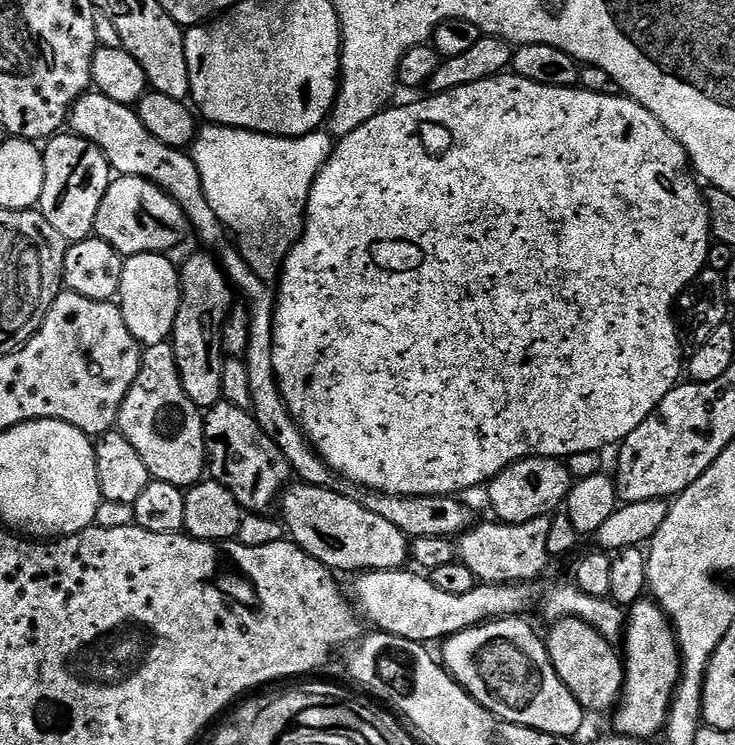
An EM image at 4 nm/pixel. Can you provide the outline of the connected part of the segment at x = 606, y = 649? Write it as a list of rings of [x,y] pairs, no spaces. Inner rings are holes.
[[[566,616],[555,621],[556,624],[546,632],[546,643],[548,645],[548,657],[562,682],[572,693],[577,702],[584,707],[585,713],[608,712],[611,713],[620,702],[620,697],[624,691],[624,669],[622,656],[619,651],[615,652],[613,641],[608,640],[594,626],[590,626],[585,620],[580,620],[576,616]]]

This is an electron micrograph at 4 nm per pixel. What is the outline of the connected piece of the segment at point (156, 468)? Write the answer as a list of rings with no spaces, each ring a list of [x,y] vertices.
[[[165,342],[144,348],[140,358],[138,378],[134,378],[122,402],[118,430],[128,439],[130,446],[138,450],[142,462],[146,462],[151,479],[170,482],[185,490],[205,479],[208,447],[204,441],[204,417],[205,413],[192,401],[190,394],[186,394],[182,386],[182,378],[171,343]]]

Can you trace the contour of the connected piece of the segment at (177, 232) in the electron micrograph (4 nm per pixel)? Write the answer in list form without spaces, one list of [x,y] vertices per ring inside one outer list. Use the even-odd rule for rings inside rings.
[[[117,175],[106,190],[106,198],[102,198],[102,206],[98,206],[98,218],[94,218],[92,231],[95,239],[114,246],[114,250],[127,258],[147,252],[171,253],[171,248],[178,247],[183,242],[184,235],[189,235],[190,225],[182,206],[169,192],[162,191],[154,182],[141,176]]]

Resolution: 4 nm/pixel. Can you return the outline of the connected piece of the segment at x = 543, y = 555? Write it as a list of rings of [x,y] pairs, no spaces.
[[[539,516],[525,524],[491,523],[477,523],[459,537],[459,563],[474,570],[477,581],[485,584],[539,581],[539,576],[547,570],[550,563],[546,538],[550,534],[551,519]]]

